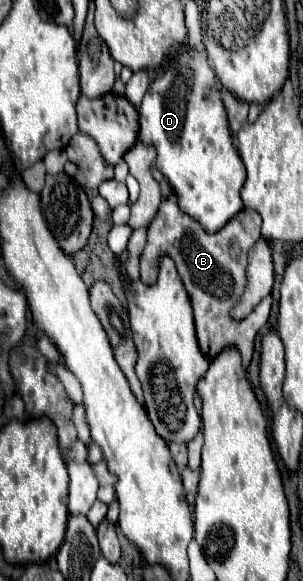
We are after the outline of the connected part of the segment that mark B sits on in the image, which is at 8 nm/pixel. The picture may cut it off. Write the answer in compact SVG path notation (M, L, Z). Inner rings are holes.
M175 195L163 199L157 215L147 227L147 243L141 253L141 281L143 283L157 281L159 259L163 255L175 261L177 273L183 281L183 287L193 307L197 343L201 345L203 355L209 359L215 359L227 347L235 347L241 353L243 367L247 367L253 355L255 335L267 323L271 297L265 297L261 303L257 303L257 307L253 307L253 311L241 321L229 317L229 309L241 295L245 285L247 251L259 237L261 237L261 217L257 211L243 209L233 219L229 219L229 223L221 231L209 235L195 219L191 219L187 213L179 209Z

